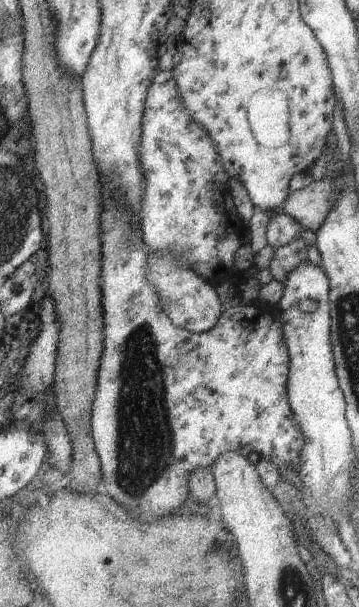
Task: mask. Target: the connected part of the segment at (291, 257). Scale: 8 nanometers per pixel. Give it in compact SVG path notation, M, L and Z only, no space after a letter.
M302 238L274 249L274 256L269 267L272 278L284 284L288 274L299 264L308 261L307 250L308 245L304 243Z

